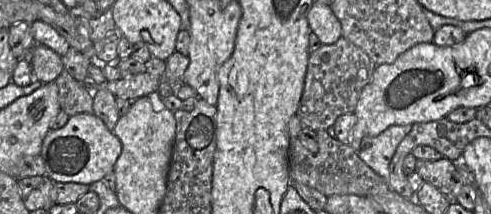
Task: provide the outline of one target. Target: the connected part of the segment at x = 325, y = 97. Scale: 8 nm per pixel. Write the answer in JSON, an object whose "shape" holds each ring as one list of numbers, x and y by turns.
{"shape":[[343,36,334,44,322,45,309,55,304,88,296,116,315,131,333,126,343,114,353,113,363,88,371,81,376,64]]}

